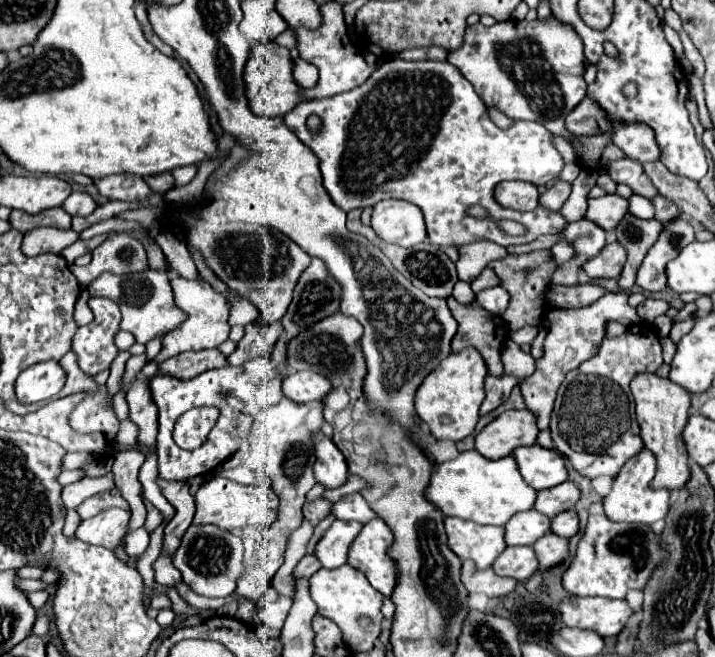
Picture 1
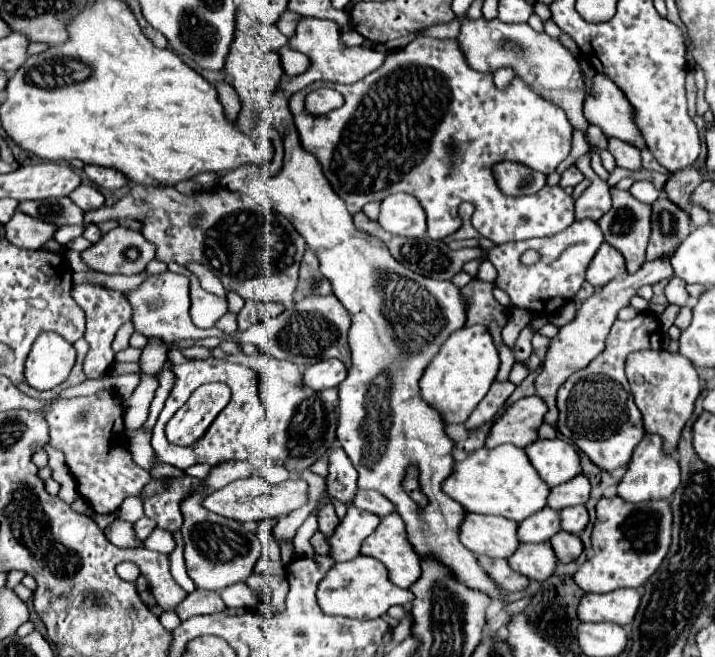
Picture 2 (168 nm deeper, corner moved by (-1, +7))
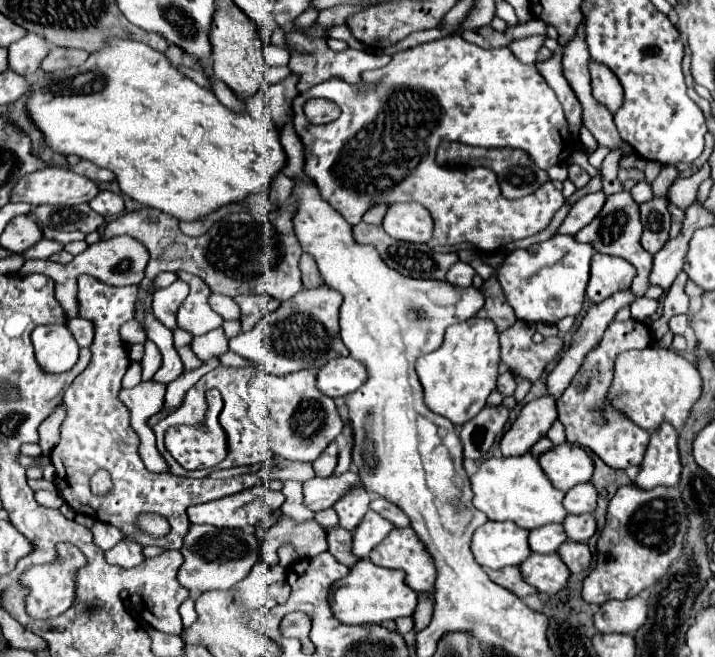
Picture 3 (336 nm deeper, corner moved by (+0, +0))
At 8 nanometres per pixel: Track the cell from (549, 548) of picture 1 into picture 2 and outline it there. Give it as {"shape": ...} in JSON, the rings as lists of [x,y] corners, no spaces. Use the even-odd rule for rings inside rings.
{"shape":[[[560,530],[550,538],[550,544],[560,562],[574,562],[582,554],[582,540],[576,534],[568,534]]]}

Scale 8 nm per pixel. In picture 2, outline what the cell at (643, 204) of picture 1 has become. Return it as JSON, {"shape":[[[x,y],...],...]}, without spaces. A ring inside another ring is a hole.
{"shape":[[[638,180],[638,182],[634,182],[632,188],[630,188],[630,192],[634,194],[634,198],[638,198],[638,200],[644,202],[644,204],[652,204],[652,202],[660,196],[660,192],[658,192],[658,190],[654,188],[654,184],[648,182],[648,180]]]}

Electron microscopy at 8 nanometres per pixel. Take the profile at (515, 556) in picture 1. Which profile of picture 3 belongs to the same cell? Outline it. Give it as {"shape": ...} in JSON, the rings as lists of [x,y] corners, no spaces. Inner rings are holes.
{"shape":[[[533,553],[529,555],[529,559],[525,559],[525,563],[521,563],[519,571],[525,581],[529,581],[537,591],[547,595],[561,591],[569,579],[569,569],[557,553]]]}

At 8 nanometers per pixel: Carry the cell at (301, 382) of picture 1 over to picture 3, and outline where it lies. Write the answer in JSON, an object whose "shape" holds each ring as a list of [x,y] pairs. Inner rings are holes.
{"shape":[[[351,357],[331,359],[317,373],[317,389],[327,397],[343,397],[365,383],[365,367]]]}

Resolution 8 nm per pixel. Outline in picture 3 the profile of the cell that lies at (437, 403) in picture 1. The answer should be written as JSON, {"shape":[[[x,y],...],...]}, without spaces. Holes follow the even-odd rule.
{"shape":[[[471,317],[463,323],[451,325],[445,333],[443,345],[417,359],[417,375],[425,391],[425,403],[451,423],[463,425],[485,407],[489,393],[495,389],[499,359],[499,335],[489,319]]]}

